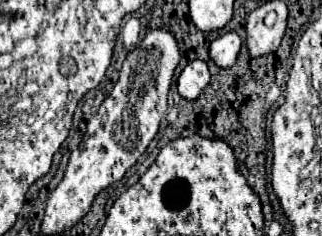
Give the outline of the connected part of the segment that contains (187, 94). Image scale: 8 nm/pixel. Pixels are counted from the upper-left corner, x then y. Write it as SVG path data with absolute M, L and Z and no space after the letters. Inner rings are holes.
M197 59L197 61L189 61L187 67L181 71L179 81L177 81L177 91L181 97L193 101L201 95L201 91L205 89L205 85L209 83L209 69L207 63Z

